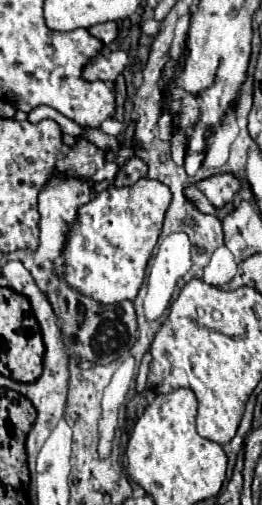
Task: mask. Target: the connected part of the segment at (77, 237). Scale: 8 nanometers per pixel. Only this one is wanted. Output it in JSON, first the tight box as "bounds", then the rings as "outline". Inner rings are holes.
{"bounds":[55,179,169,303],"outline":[[[141,179],[131,187],[109,187],[101,191],[79,209],[79,219],[71,227],[55,273],[67,285],[99,303],[133,301],[143,285],[145,267],[157,245],[169,203],[169,187],[155,179]]]}

